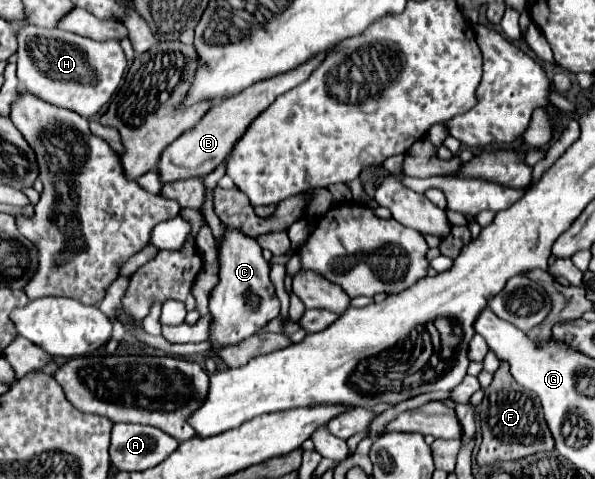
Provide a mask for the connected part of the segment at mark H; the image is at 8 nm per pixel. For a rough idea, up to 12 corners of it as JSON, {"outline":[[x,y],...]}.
{"outline":[[17,31],[21,87],[83,117],[127,67],[117,41]]}

